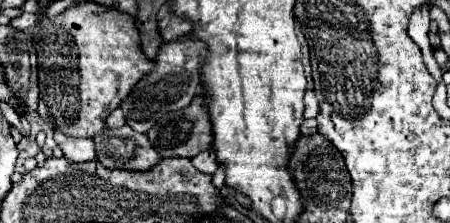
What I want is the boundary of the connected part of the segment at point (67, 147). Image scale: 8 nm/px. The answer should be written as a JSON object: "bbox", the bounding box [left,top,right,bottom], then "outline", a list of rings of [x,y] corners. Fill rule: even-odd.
{"bbox":[54,129,96,163],"outline":[[[54,129],[54,139],[56,139],[58,147],[64,151],[64,157],[74,161],[74,163],[96,159],[96,151],[94,151],[94,141],[92,139],[86,139],[86,137],[82,137],[82,139],[66,137],[58,129]]]}

